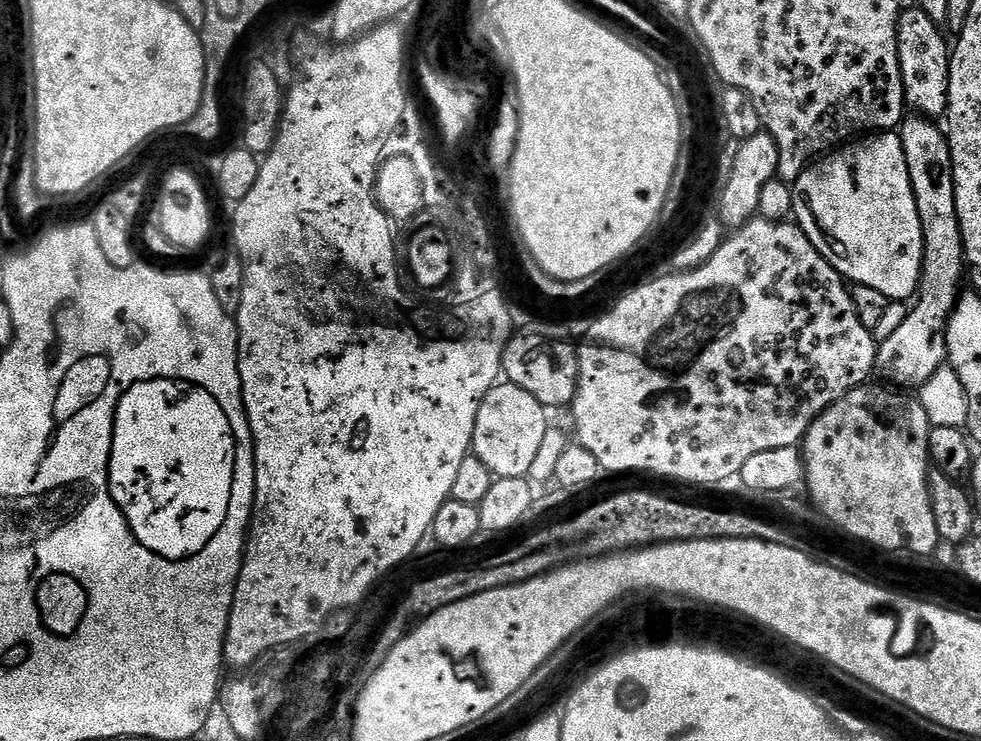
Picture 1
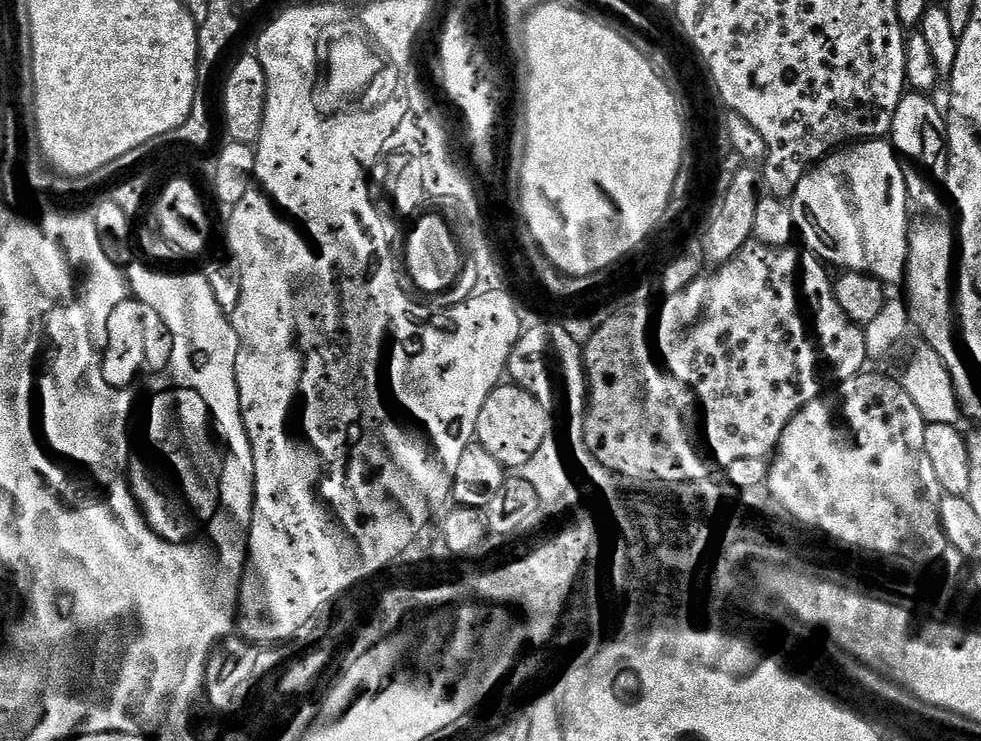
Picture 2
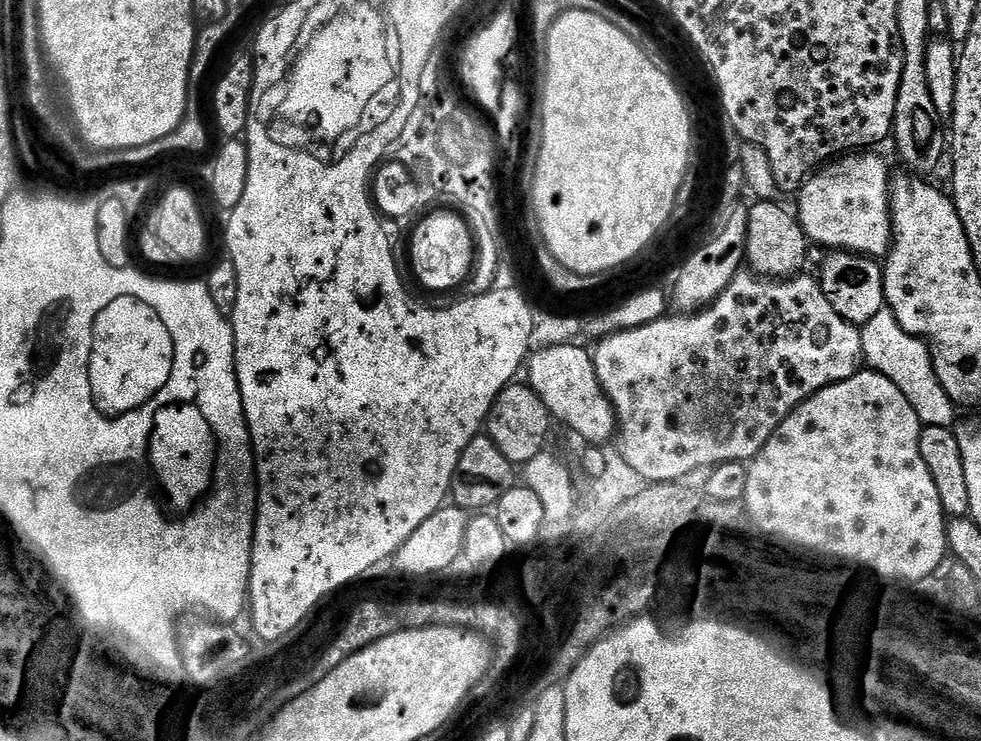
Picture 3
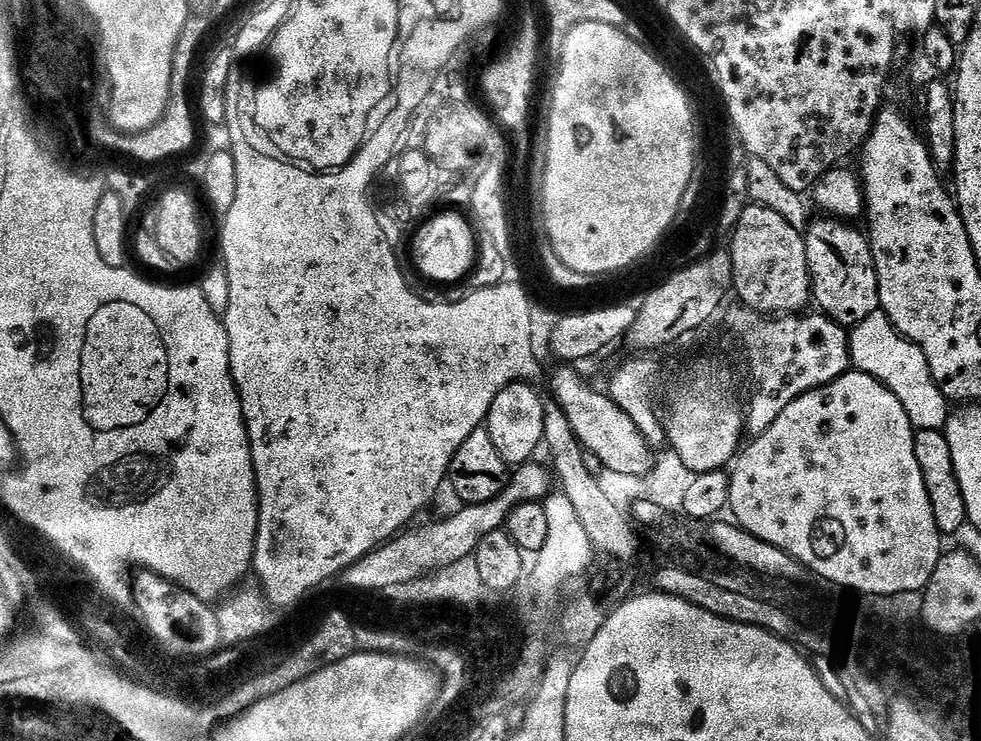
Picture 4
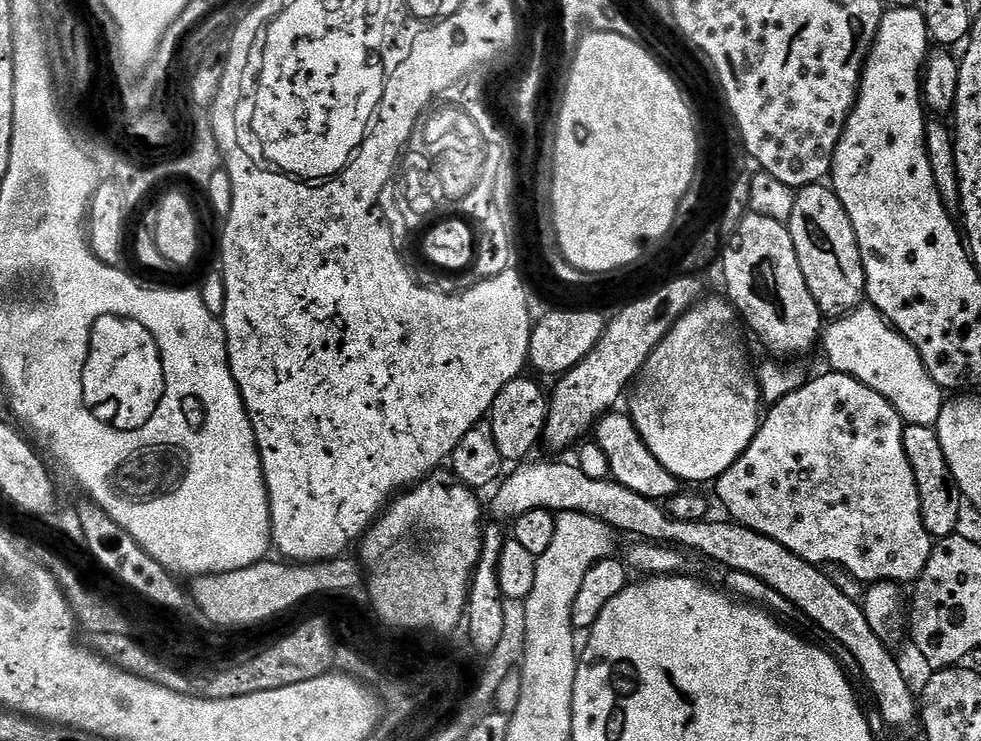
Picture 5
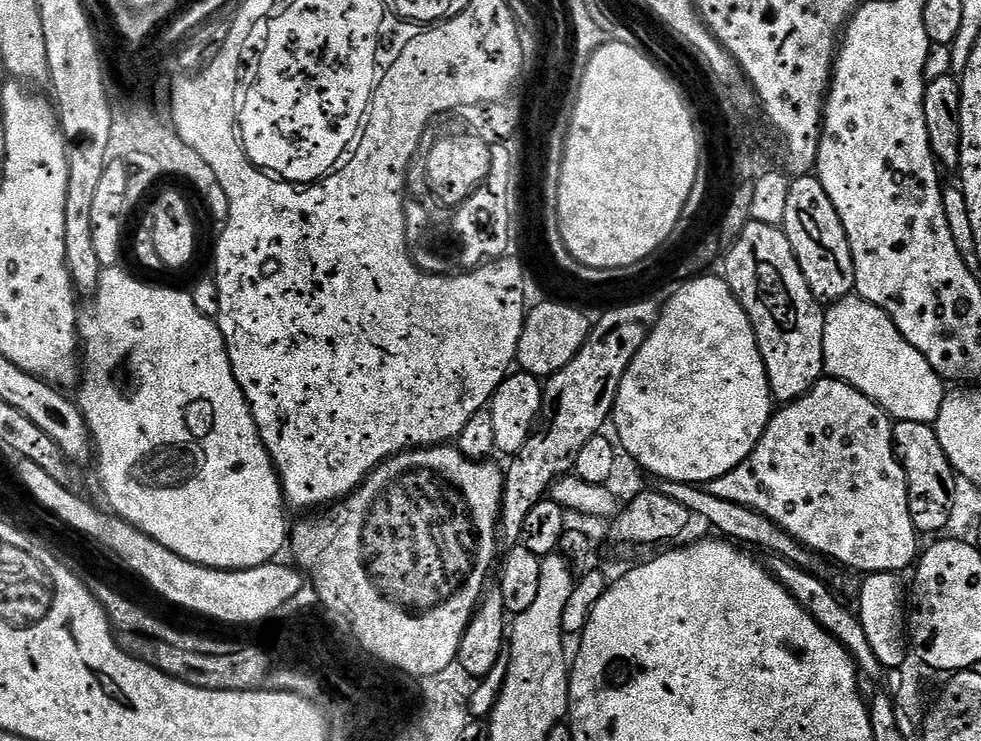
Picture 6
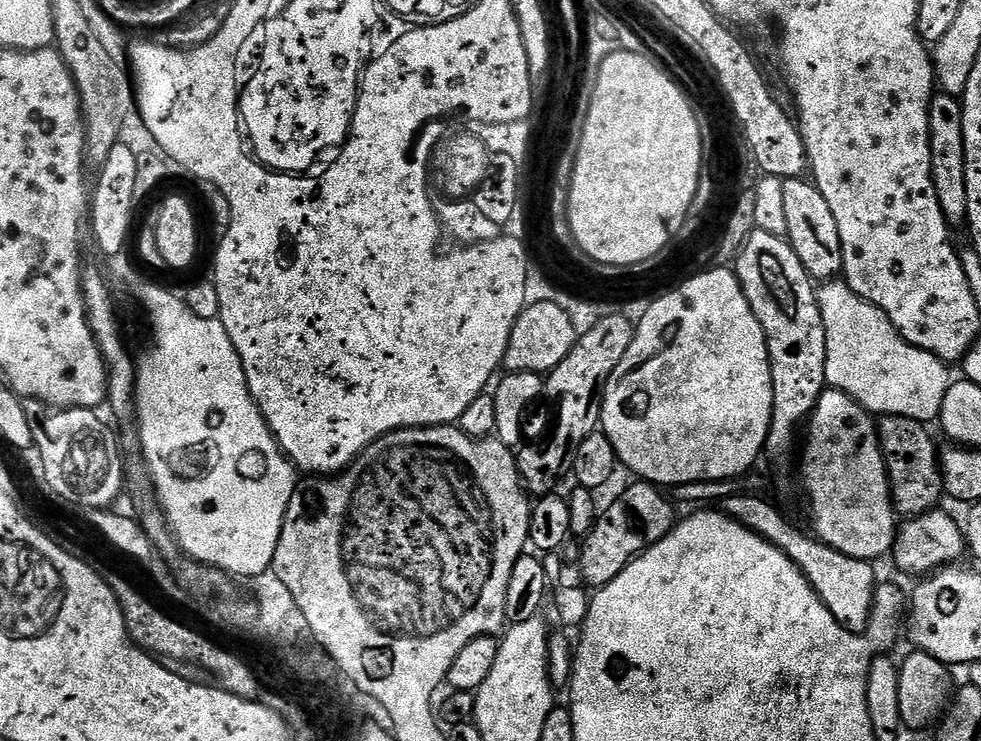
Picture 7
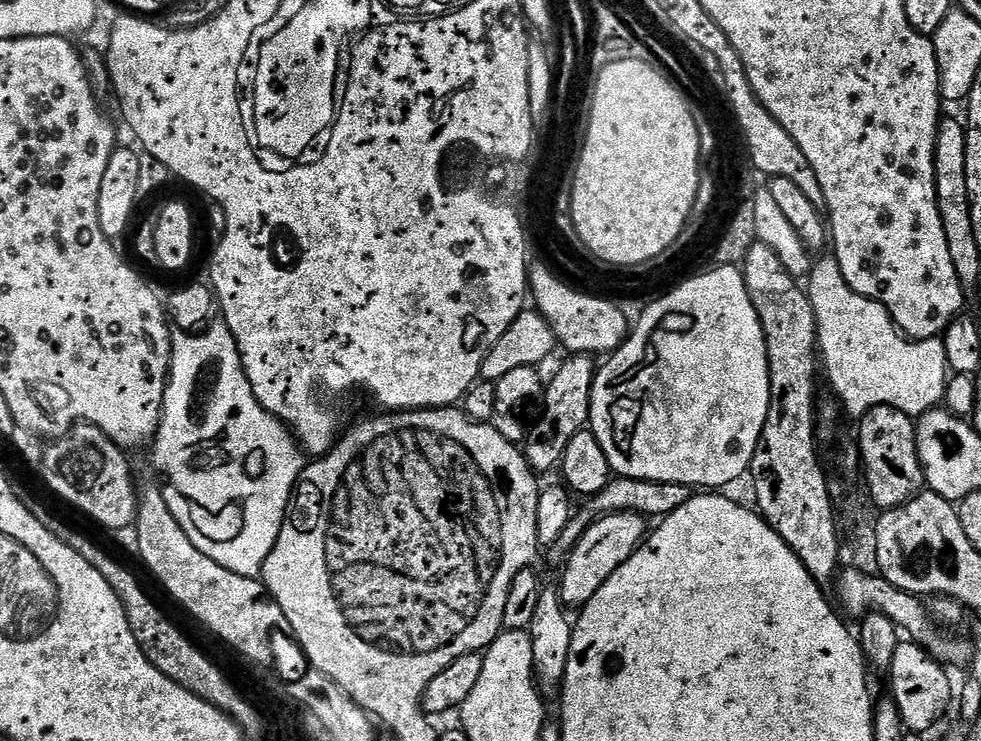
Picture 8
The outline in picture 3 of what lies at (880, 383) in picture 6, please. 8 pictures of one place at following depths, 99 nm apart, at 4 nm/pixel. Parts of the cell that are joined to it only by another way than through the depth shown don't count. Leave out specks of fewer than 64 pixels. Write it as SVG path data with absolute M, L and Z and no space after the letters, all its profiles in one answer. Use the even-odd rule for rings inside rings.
M885 310L874 314L874 318L870 318L870 322L860 328L860 337L864 351L863 363L871 371L890 378L890 382L894 382L894 386L898 386L898 390L906 394L906 402L914 406L914 414L918 414L921 425L946 428L957 419L957 405L952 403L946 390L942 390L942 382L938 382L938 374L932 365L928 345L917 336L902 330L902 326L893 318L891 312Z

